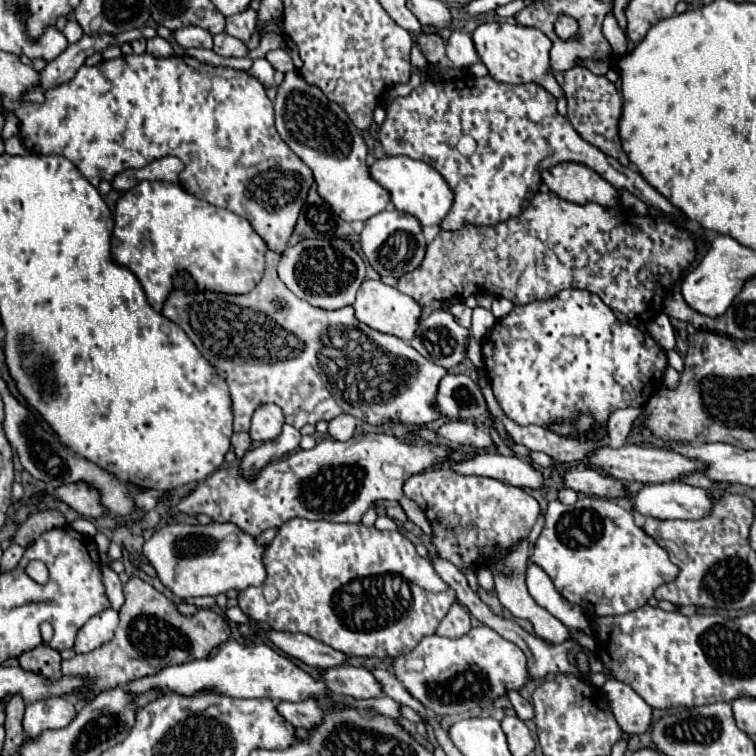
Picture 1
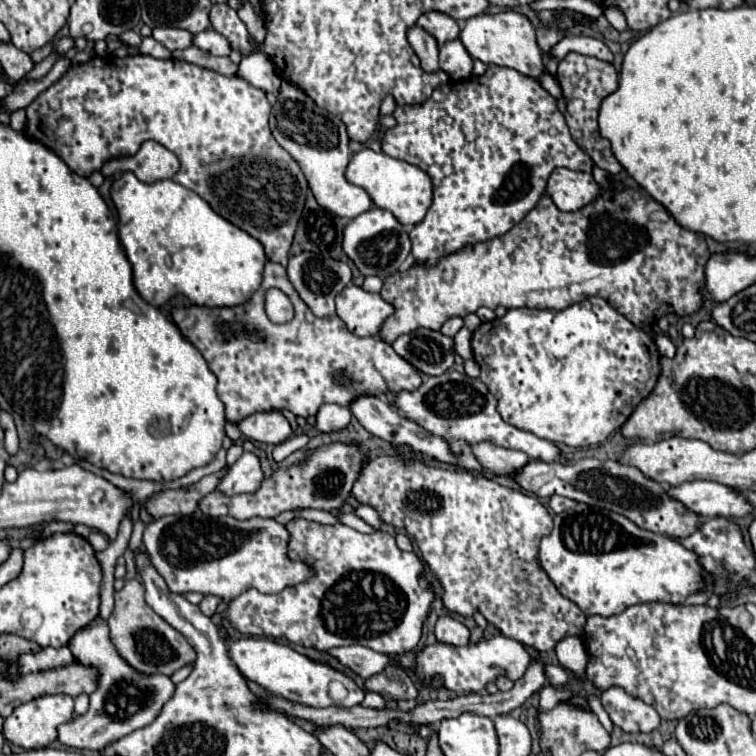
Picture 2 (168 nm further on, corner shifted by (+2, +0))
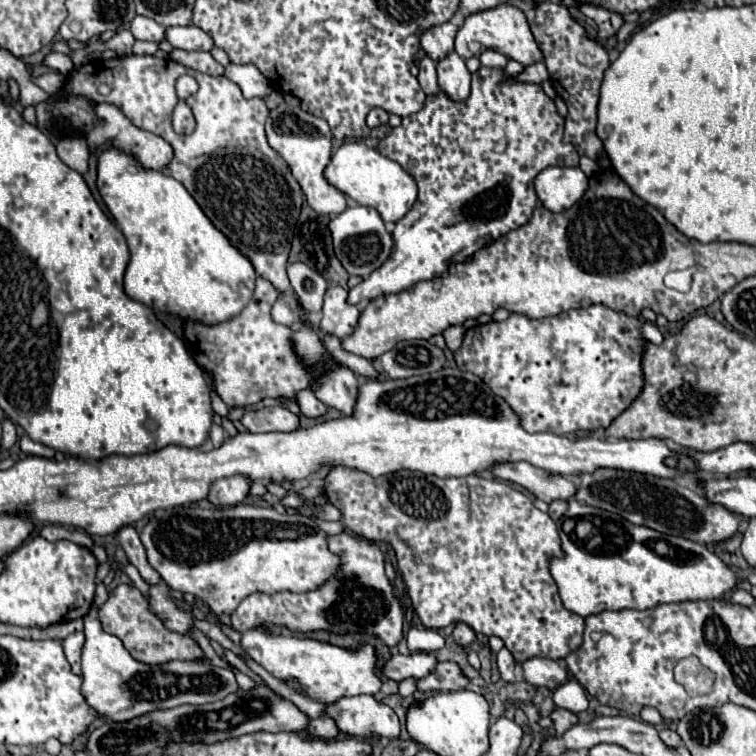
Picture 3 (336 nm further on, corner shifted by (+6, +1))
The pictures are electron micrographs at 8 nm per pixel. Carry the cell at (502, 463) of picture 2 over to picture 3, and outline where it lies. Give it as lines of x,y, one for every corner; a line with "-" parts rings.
507,462
507,464
497,464
491,470
497,478
505,482
515,482
523,488
527,488
535,498
543,502
553,502
553,500
563,500
571,502
577,494
577,484
565,476
545,472
543,468
535,468
529,462

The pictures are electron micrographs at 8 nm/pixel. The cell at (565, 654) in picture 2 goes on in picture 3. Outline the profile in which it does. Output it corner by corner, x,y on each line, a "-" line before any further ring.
569,680
563,686
559,686
553,694
553,700
559,708
565,708
569,712
587,710
587,694
577,680

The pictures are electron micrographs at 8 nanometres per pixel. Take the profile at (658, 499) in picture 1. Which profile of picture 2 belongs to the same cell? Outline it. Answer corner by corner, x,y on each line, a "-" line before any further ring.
687,481
667,493
699,517
743,517
753,509
743,495
715,481

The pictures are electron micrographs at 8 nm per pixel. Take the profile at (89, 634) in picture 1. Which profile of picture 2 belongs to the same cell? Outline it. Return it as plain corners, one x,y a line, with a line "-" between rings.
97,617
93,623
83,627
75,633
75,637
69,643
69,649
77,661
83,665
91,665
99,669
99,685
97,691
91,693
89,711
71,719
69,723
59,725
59,741
65,747
73,749
89,749
89,751
101,751
113,741
119,741
121,737
133,733
135,729
141,729
149,725
157,713
161,711
163,703
171,699
175,685
165,675
143,675
137,673
133,667
129,667
121,655
117,653
115,645
109,639
109,625
105,619

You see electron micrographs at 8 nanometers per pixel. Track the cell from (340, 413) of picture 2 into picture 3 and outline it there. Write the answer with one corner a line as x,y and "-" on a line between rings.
301,390
301,392
297,392
295,400
297,400
301,412
303,412
305,416
309,416
309,418
317,418
317,416
323,416
323,414
327,412
327,406
325,406
321,400
317,400
311,390

